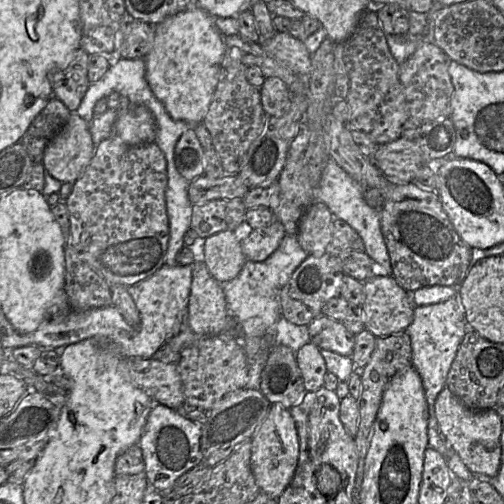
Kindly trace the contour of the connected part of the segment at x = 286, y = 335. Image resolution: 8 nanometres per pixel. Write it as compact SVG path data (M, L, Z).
M285 234L279 247L267 259L261 262L246 260L234 279L220 283L231 317L236 320L238 331L242 332L248 365L247 389L260 389L261 372L274 344L286 345L295 352L311 342L308 326L290 323L281 316L280 310L281 289L307 257L296 235Z

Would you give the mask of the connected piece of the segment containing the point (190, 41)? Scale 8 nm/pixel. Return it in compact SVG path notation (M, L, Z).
M198 6L155 26L153 46L144 58L145 77L173 120L184 121L191 128L203 122L219 80L225 48L224 36L218 31L214 17Z

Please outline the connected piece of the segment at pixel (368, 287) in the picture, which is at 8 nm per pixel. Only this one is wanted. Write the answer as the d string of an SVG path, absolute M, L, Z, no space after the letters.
M377 267L376 274L362 282L366 298L362 305L366 329L376 338L406 332L413 320L415 305L412 293L403 289L392 275L383 274Z

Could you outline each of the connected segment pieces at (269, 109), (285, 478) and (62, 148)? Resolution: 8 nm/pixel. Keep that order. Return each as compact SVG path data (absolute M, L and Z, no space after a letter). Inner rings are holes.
M266 77L260 89L261 104L269 117L280 117L291 104L288 86L277 77Z
M271 403L270 411L251 439L251 469L261 491L278 499L293 479L299 458L299 438L290 409Z
M71 112L66 124L50 139L41 164L61 183L74 183L89 165L95 146L89 123Z

